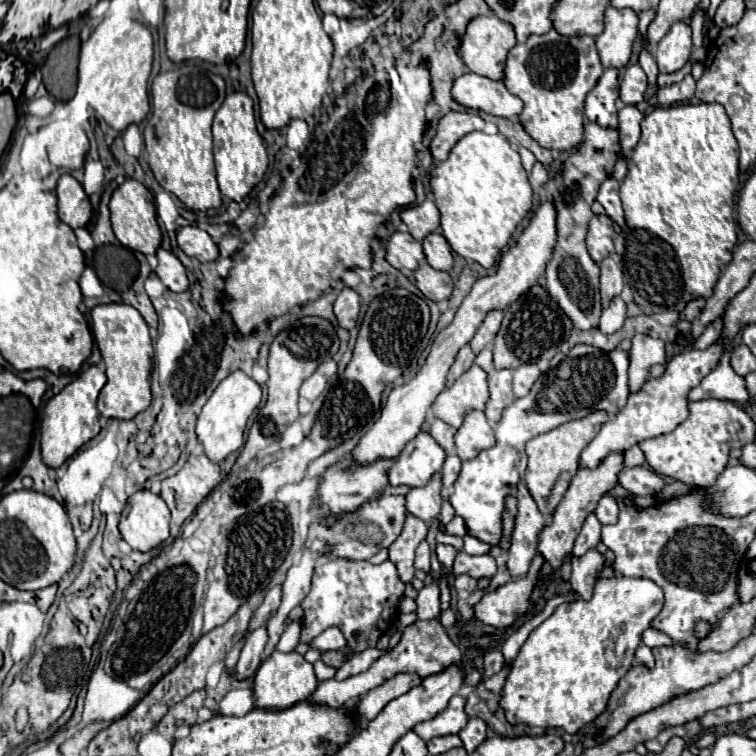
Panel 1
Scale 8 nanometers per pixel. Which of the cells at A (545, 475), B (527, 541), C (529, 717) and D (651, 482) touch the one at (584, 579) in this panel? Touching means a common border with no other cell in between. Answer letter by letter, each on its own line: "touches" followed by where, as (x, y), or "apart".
A: apart
B: apart
C: touches (594, 587)
D: apart

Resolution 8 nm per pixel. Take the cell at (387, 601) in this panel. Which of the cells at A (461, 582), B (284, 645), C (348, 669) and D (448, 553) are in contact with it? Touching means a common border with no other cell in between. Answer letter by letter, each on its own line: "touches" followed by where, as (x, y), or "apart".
A: apart
B: touches (300, 633)
C: touches (364, 649)
D: apart

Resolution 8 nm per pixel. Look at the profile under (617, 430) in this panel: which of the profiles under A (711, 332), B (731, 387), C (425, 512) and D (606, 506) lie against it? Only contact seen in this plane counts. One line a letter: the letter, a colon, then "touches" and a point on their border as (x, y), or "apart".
A: touches (706, 347)
B: touches (705, 376)
C: apart
D: apart

